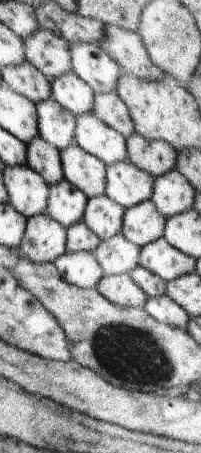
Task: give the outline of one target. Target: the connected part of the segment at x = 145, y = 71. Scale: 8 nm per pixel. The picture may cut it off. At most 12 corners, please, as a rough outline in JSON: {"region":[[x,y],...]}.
{"region":[[105,25],[97,44],[122,73],[162,80],[138,32]]}

